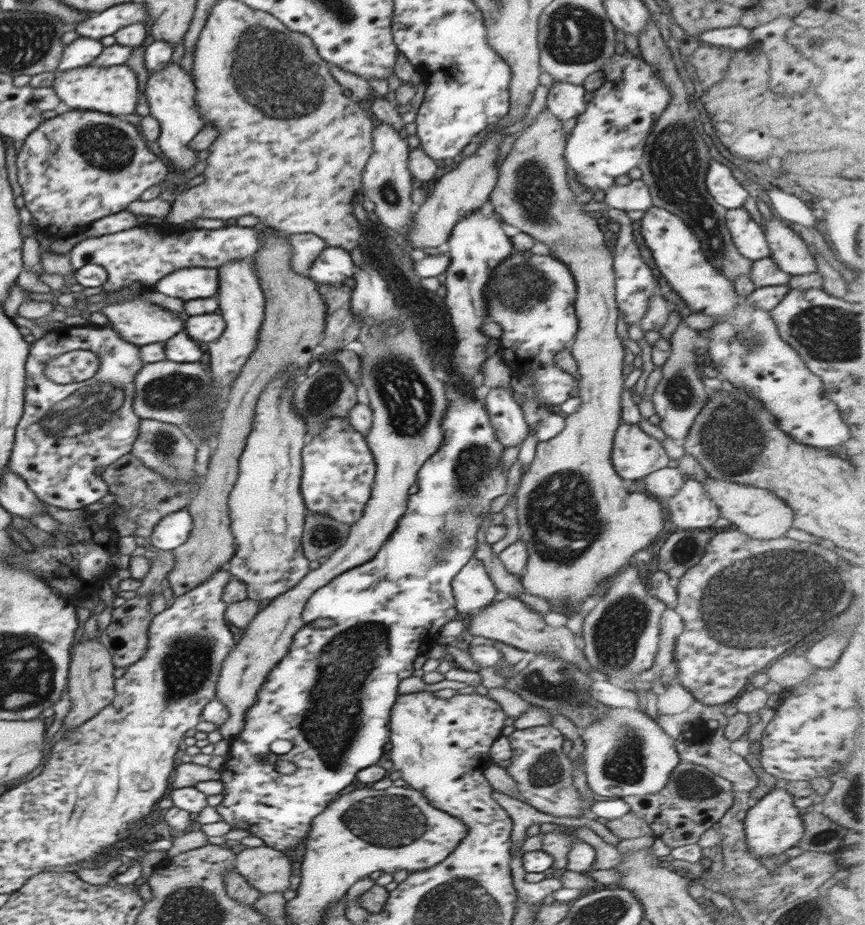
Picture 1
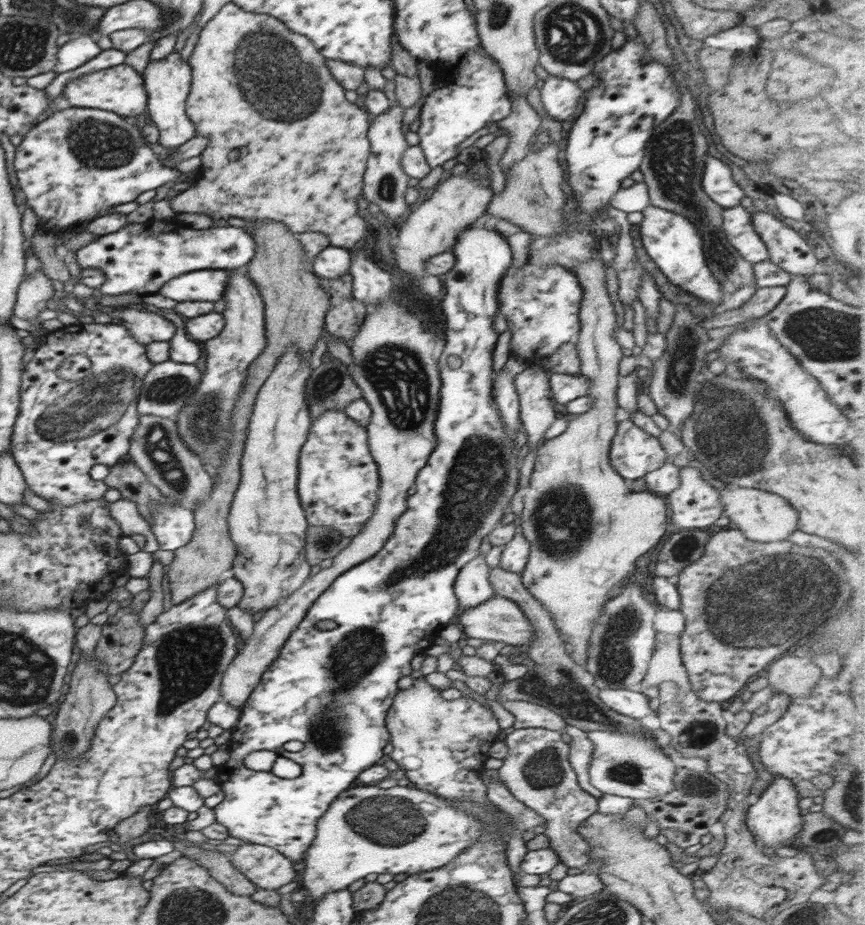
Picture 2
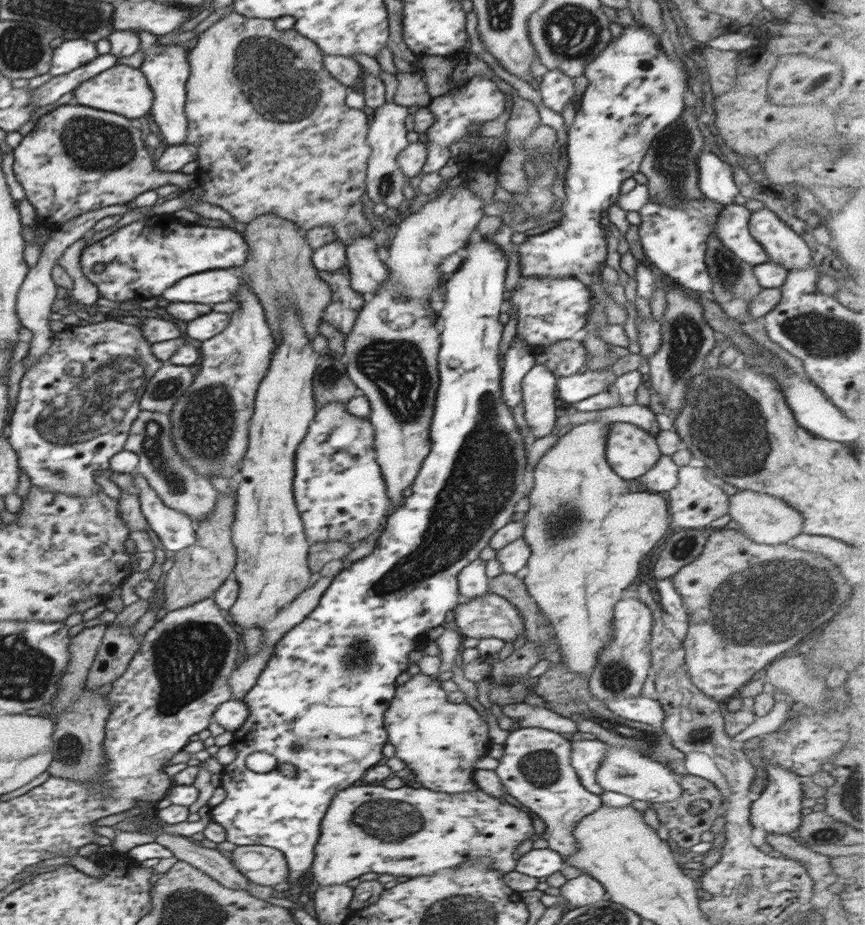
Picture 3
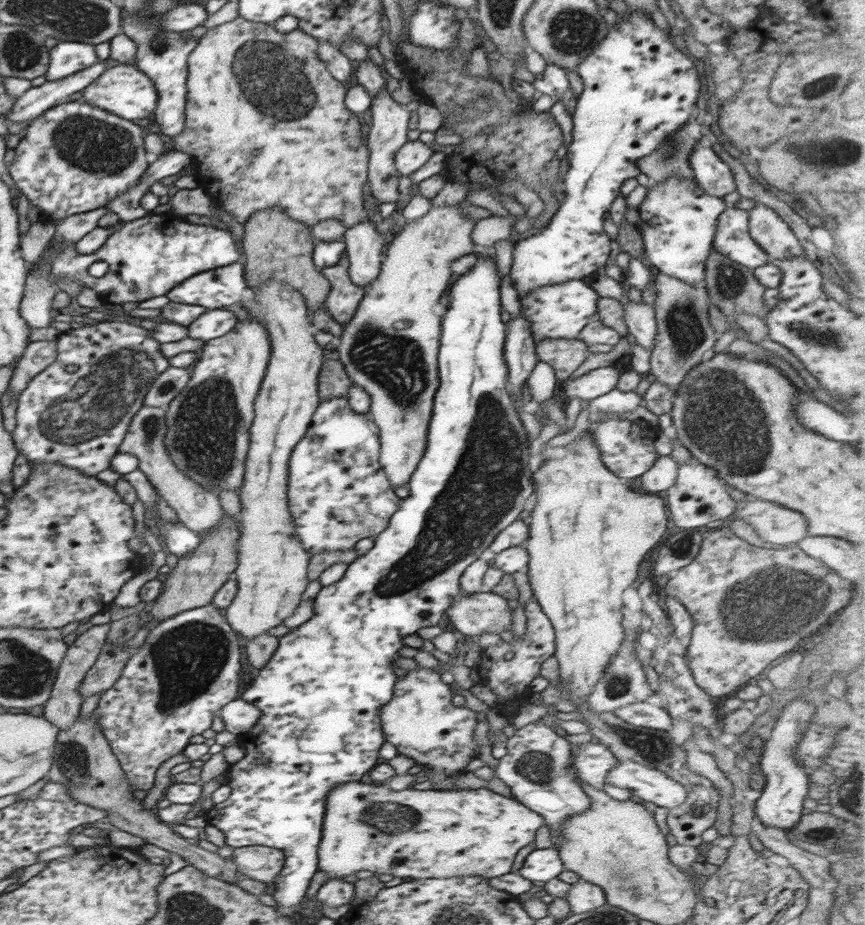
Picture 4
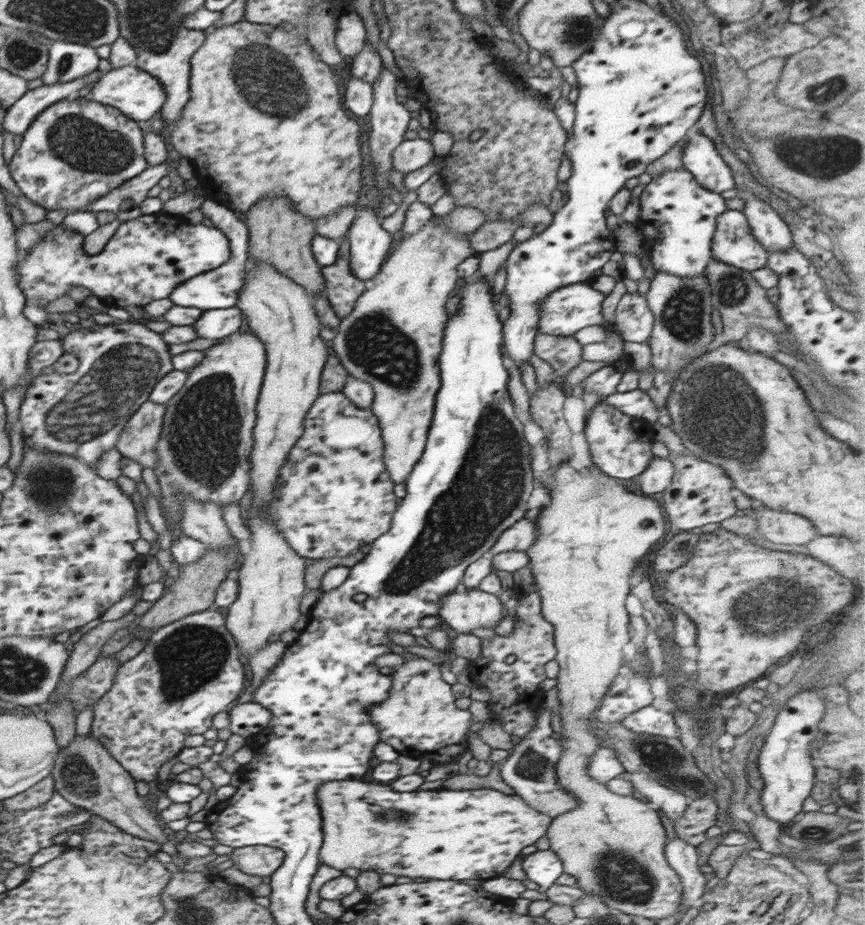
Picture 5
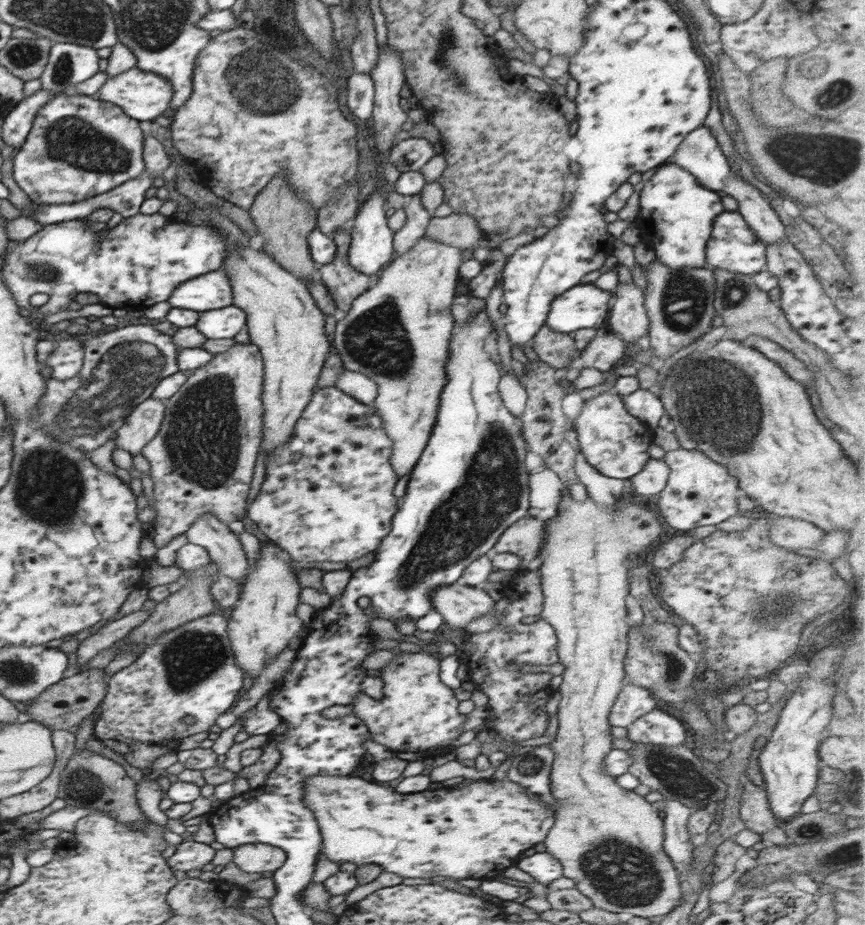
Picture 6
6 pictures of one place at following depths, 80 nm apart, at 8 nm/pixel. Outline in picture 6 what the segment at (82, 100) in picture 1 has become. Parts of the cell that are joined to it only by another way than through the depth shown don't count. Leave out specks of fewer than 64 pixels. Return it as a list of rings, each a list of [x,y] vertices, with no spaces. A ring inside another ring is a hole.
[[[137,66],[125,70],[122,74],[108,76],[104,86],[99,90],[98,98],[119,106],[130,118],[137,121],[154,121],[170,106],[173,86],[160,75],[140,70]]]

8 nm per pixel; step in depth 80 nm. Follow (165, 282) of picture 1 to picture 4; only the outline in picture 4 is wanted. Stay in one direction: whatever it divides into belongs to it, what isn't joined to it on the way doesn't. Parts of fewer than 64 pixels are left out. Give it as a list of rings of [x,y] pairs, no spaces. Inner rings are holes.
[[[244,256],[232,266],[221,266],[195,274],[168,292],[172,302],[196,304],[204,308],[224,308],[236,304],[246,290]]]

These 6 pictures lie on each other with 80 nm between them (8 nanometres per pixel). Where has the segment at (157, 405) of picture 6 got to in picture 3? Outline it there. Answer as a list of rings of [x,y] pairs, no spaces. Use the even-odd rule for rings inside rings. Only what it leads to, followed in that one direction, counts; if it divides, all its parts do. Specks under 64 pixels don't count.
[[[141,411],[129,431],[124,451],[138,456],[136,471],[146,478],[147,489],[156,491],[166,506],[188,515],[197,525],[198,521],[206,519],[215,509],[218,492],[210,483],[210,478],[196,474],[194,468],[188,466],[186,461],[182,461],[174,447],[171,434],[172,421],[169,414]]]

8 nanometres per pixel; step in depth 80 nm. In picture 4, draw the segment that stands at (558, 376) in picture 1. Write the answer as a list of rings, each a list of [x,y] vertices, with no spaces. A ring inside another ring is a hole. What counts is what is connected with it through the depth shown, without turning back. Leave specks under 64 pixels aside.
[[[568,280],[560,284],[541,286],[520,298],[522,313],[529,322],[533,339],[575,339],[588,322],[597,318],[599,294],[583,280]],[[611,365],[580,374],[580,377],[570,381],[564,379],[564,396],[569,400],[578,398],[581,402],[592,401],[615,390],[620,375],[617,368]]]

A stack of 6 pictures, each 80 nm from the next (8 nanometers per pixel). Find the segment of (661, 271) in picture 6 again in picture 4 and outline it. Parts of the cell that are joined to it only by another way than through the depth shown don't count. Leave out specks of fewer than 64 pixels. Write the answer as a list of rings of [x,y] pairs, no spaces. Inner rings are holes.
[[[658,273],[652,283],[656,290],[654,308],[657,333],[651,348],[650,372],[656,381],[668,386],[670,392],[677,393],[686,373],[711,354],[719,335],[708,320],[711,303],[706,286],[689,285],[662,273]]]

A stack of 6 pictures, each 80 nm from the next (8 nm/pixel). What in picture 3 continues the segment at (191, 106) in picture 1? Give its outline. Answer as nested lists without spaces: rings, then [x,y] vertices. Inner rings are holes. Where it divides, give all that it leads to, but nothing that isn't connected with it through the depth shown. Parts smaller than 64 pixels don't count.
[[[137,30],[140,37],[140,51],[145,54],[139,69],[147,78],[154,93],[154,100],[150,114],[157,125],[157,130],[164,136],[169,145],[180,145],[188,132],[188,119],[185,113],[186,83],[190,76],[187,47],[182,45],[160,46],[156,44],[160,35],[150,34],[145,30]]]

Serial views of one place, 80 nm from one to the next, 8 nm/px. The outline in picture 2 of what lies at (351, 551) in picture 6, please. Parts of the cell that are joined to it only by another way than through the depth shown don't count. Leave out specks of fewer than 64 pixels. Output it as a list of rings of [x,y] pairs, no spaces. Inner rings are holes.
[[[328,410],[328,412],[324,412],[320,418],[314,420],[310,432],[308,433],[306,443],[300,450],[297,493],[299,494],[301,505],[306,513],[306,519],[308,520],[309,526],[330,527],[330,529],[338,531],[340,535],[346,538],[352,539],[356,537],[356,535],[362,531],[362,527],[368,523],[368,519],[372,517],[373,512],[375,511],[376,502],[379,499],[379,470],[369,450],[367,428],[360,426],[358,422],[352,420],[344,411],[340,410]]]

